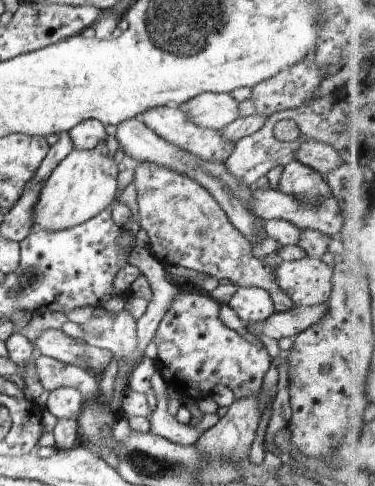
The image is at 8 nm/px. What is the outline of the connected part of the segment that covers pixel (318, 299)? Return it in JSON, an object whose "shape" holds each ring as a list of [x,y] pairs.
{"shape":[[[305,255],[296,261],[280,260],[275,281],[294,306],[327,303],[332,292],[332,264],[329,258]]]}

